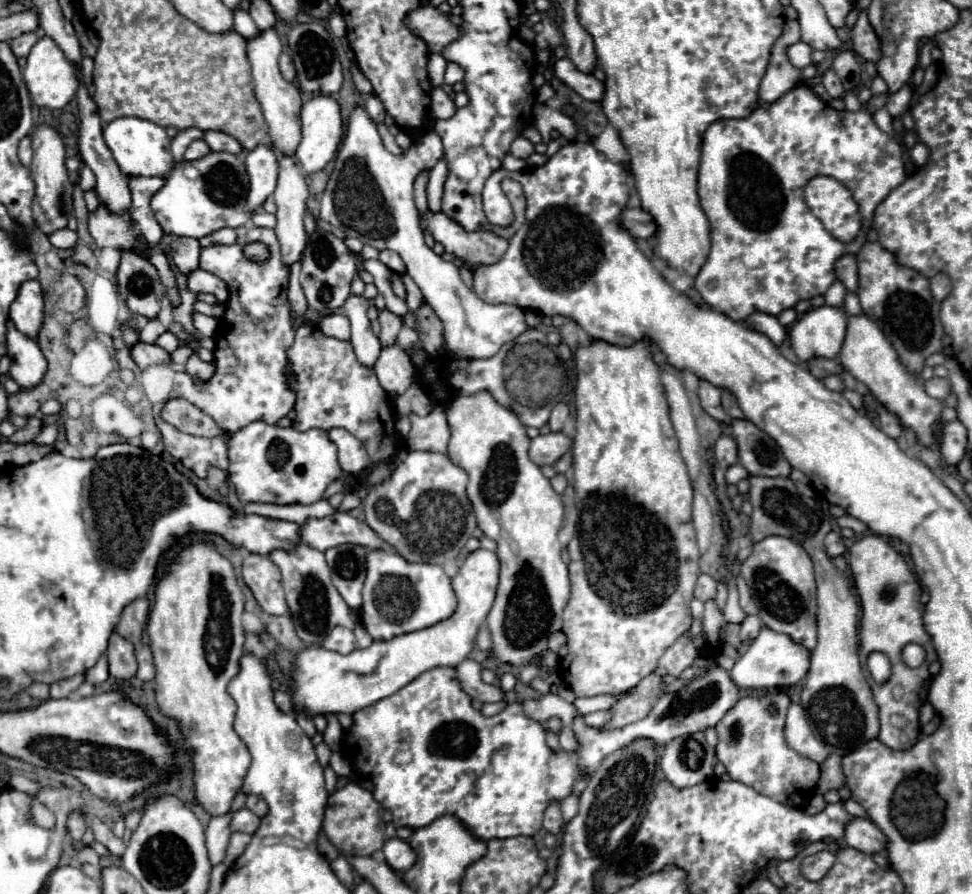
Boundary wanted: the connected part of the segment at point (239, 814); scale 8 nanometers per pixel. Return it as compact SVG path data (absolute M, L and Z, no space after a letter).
M237 810L233 816L231 816L231 830L233 832L245 832L245 834L253 834L259 826L259 818L251 812L251 810Z

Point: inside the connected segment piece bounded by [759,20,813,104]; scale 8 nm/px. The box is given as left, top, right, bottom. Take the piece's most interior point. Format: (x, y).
(781, 75)

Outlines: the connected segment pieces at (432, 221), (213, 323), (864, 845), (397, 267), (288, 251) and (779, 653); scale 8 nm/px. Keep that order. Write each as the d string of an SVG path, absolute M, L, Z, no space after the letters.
M427 212L421 220L421 228L431 230L435 242L445 246L445 252L457 256L465 268L473 270L477 266L489 266L503 258L507 250L507 240L491 232L465 232L457 222L445 218L445 214Z
M193 314L193 322L195 322L197 332L203 336L213 336L217 332L217 324L219 324L217 318L209 318L203 314Z
M855 818L853 822L849 822L845 830L845 842L847 846L857 848L865 854L877 854L887 846L885 834L881 834L881 830L873 822L863 818Z
M383 250L383 252L379 254L379 260L381 260L387 268L391 268L395 274L405 274L405 264L403 264L403 260L401 260L395 252Z
M281 156L279 158L279 182L277 182L273 198L275 198L275 204L277 204L275 234L277 234L277 240L279 240L279 246L281 246L281 260L287 268L291 268L295 262L301 260L301 252L305 250L305 244L307 244L307 234L303 230L307 196L309 196L309 190L307 190L307 184L305 184L305 178L303 178L303 172L301 172L299 164L293 158Z
M763 626L759 636L751 642L747 652L739 656L729 674L739 688L785 688L797 684L807 674L809 658L811 652L805 646L797 644L793 638L785 634L773 632L771 628Z

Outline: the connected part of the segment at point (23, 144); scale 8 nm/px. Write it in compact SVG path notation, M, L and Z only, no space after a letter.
M23 138L23 140L19 142L19 160L21 160L21 164L23 164L23 166L27 166L27 168L29 168L31 158L33 158L31 142L29 142L29 138Z

